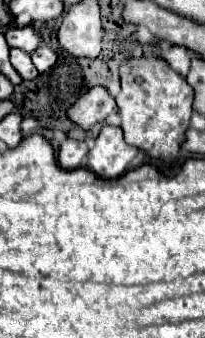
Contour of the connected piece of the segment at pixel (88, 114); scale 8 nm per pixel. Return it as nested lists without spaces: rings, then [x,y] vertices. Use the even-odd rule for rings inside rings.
[[[95,86],[67,110],[67,116],[83,130],[89,130],[93,124],[103,122],[113,112],[117,112],[115,98],[103,86]]]

